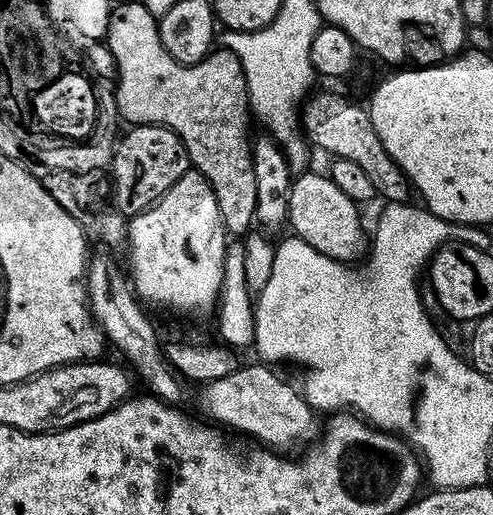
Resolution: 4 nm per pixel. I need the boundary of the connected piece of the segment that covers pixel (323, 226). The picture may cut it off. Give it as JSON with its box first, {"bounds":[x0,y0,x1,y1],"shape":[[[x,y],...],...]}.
{"bounds":[287,171,365,261],"shape":[[[304,171],[291,181],[291,189],[287,195],[290,231],[333,260],[358,261],[359,251],[363,248],[363,252],[365,248],[363,224],[359,221],[358,206],[351,201],[350,194],[337,181],[330,180],[319,172],[311,171]]]}

